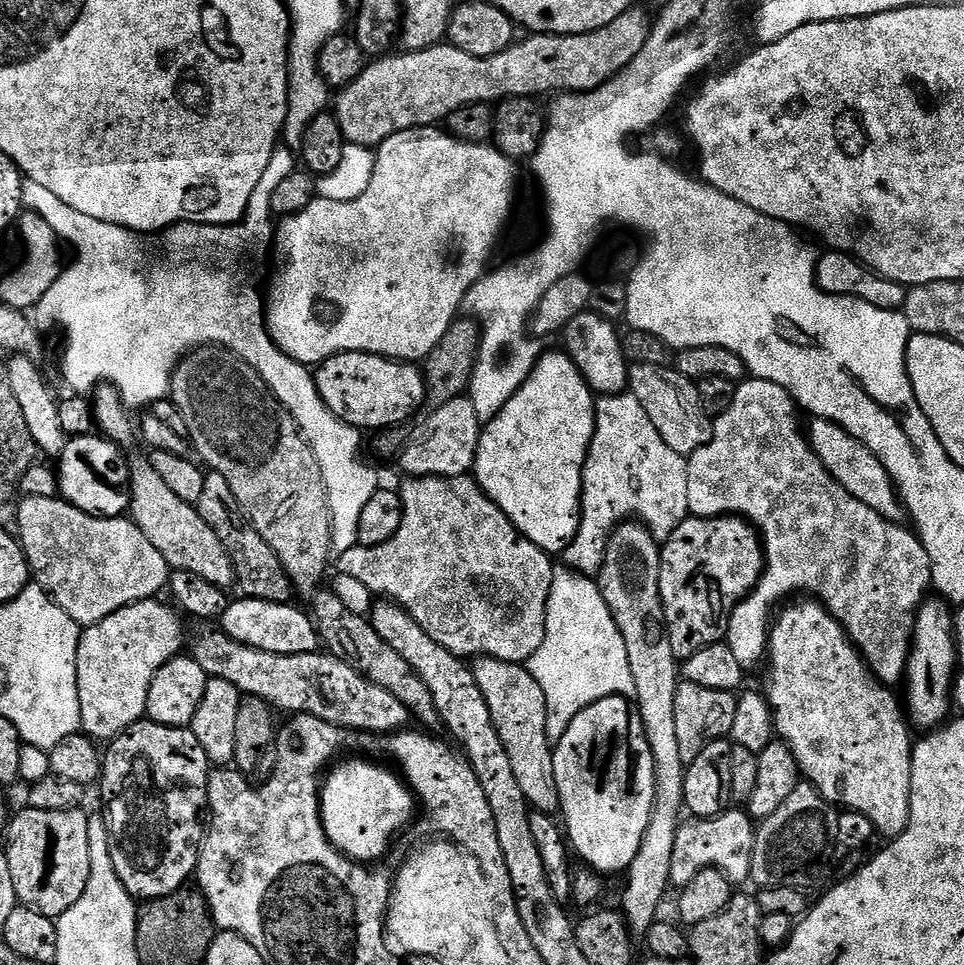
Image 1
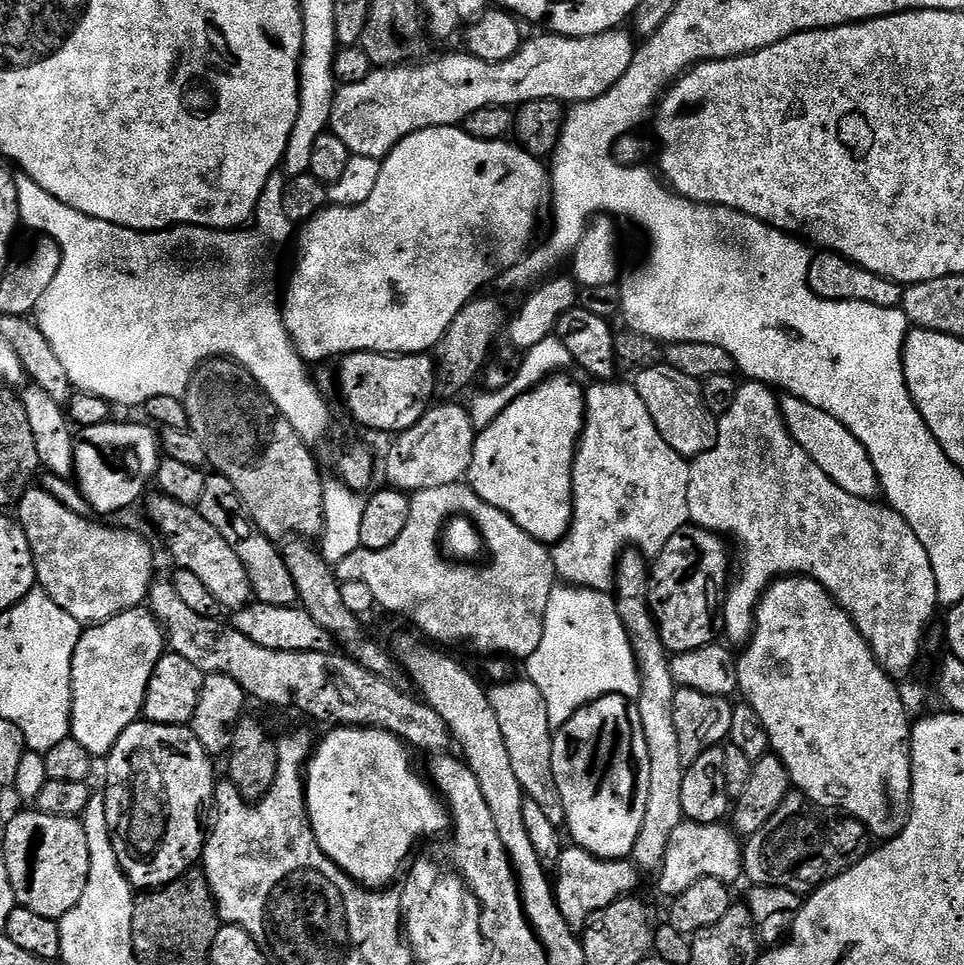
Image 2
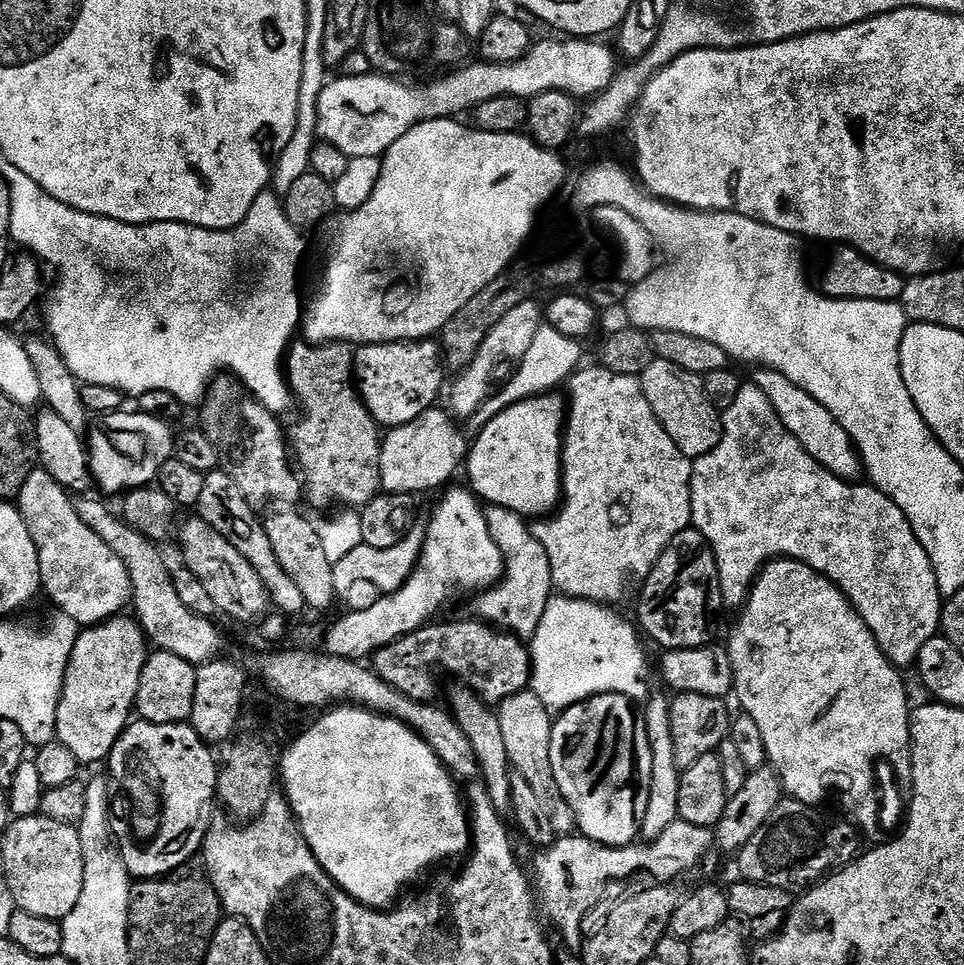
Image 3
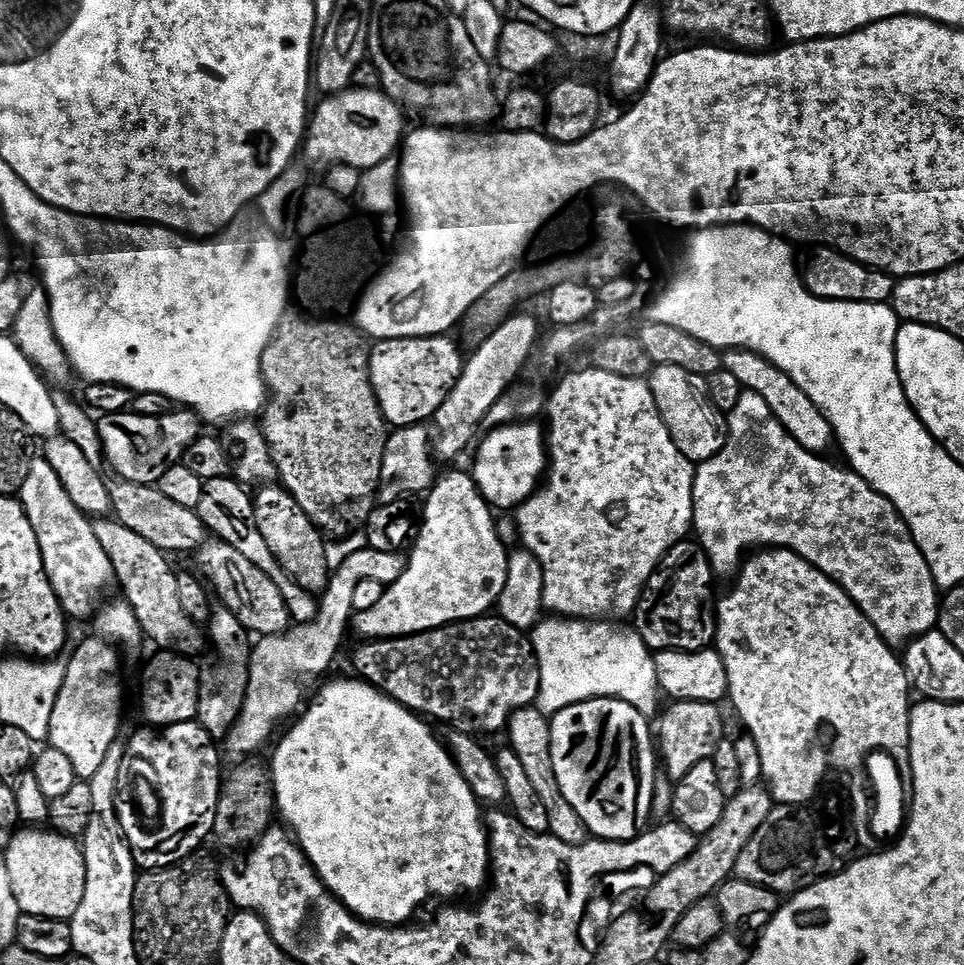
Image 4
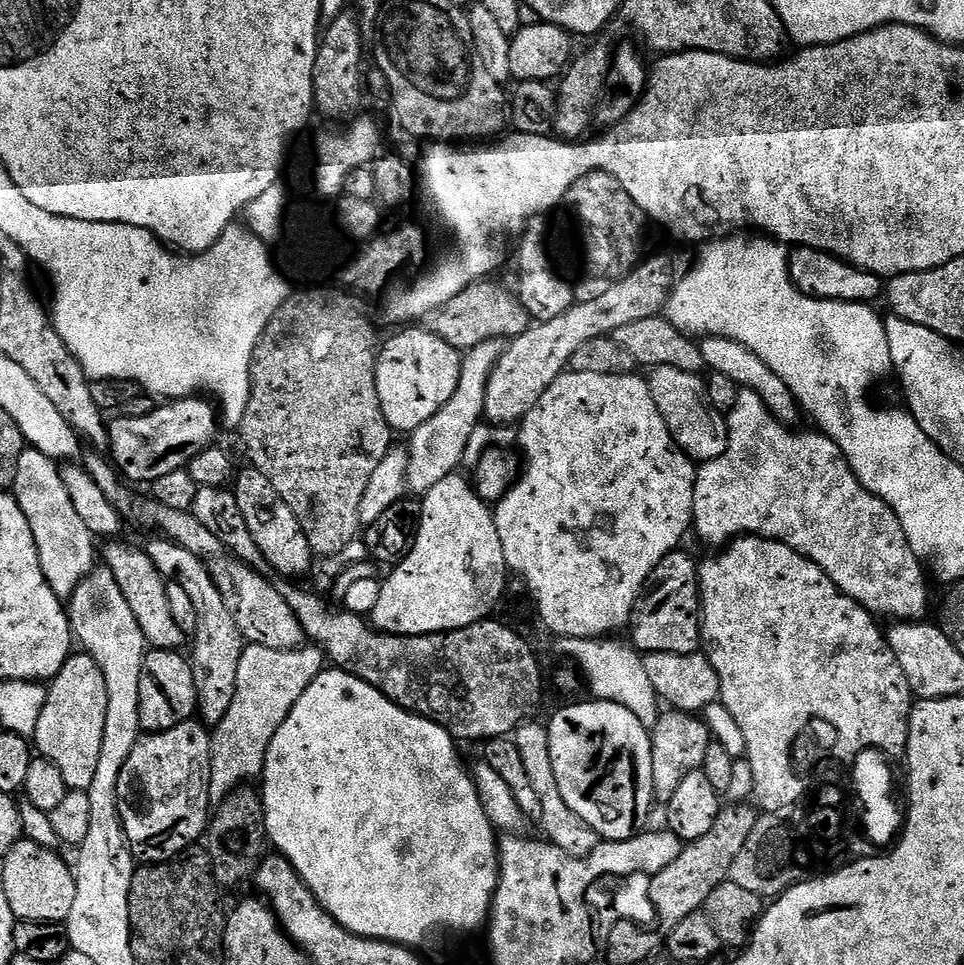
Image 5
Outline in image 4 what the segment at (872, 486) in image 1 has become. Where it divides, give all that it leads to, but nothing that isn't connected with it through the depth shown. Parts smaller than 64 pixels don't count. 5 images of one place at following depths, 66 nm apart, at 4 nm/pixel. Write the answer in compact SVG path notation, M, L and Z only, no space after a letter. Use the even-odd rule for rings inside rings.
M730 348L723 353L722 368L723 371L734 374L734 378L738 378L743 388L758 394L758 398L762 398L766 406L770 406L774 418L782 422L782 426L790 434L790 438L798 442L798 446L817 454L827 453L826 450L831 444L833 447L834 437L830 422L821 414L818 406L814 406L814 402L806 398L804 391L785 372L778 370L778 366L774 366L757 352L745 352L743 348Z

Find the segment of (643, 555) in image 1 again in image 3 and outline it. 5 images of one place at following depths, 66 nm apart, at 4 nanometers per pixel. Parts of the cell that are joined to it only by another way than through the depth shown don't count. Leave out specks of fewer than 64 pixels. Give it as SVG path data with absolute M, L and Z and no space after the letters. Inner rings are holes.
M653 691L642 708L646 738L650 742L650 798L646 802L646 814L642 814L639 839L651 842L660 837L670 824L680 819L678 814L678 786L682 770L678 758L674 758L674 733L670 730L670 700L666 695Z

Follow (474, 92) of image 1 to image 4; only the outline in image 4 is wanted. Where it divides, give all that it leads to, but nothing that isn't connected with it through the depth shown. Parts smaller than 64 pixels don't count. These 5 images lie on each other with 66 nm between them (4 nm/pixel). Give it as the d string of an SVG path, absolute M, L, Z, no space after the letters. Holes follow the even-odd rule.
M355 86L342 92L325 95L323 99L324 101L317 108L315 105L308 121L302 145L303 155L308 155L314 163L322 164L321 166L345 164L359 170L367 170L393 159L392 151L395 148L397 151L401 147L402 137L406 132L406 127L404 128L406 112L401 105L388 97L380 88L364 89Z

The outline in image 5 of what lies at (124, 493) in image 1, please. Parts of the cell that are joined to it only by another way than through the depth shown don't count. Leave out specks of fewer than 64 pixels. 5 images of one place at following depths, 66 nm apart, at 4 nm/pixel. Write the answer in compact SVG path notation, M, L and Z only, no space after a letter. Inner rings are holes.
M176 398L165 403L168 404L165 408L164 405L156 407L148 416L129 416L111 421L110 449L116 455L114 460L119 471L129 481L151 482L162 478L162 474L170 474L179 468L187 469L197 454L217 443L217 409L212 409L200 399L204 398Z

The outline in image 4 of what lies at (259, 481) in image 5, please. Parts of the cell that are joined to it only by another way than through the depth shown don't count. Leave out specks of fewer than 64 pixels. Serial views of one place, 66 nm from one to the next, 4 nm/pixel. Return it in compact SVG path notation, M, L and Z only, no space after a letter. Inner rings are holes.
M264 486L257 492L260 493L255 493L252 501L254 518L262 538L266 538L266 546L270 546L270 554L274 554L282 570L286 570L289 578L298 582L302 590L323 593L328 586L330 571L326 562L327 543L320 529L283 486Z

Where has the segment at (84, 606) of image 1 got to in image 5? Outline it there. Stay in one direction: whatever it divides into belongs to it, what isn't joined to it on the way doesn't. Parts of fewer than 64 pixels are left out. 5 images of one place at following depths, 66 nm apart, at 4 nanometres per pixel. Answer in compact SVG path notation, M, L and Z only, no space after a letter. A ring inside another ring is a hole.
M25 447L22 458L18 458L14 495L30 522L45 581L56 591L57 596L71 597L83 580L87 580L89 572L97 563L98 548L96 552L97 541L92 531L86 522L82 522L78 510L74 510L74 502L70 502L70 494L66 490L66 482L62 482L57 461L37 448Z

